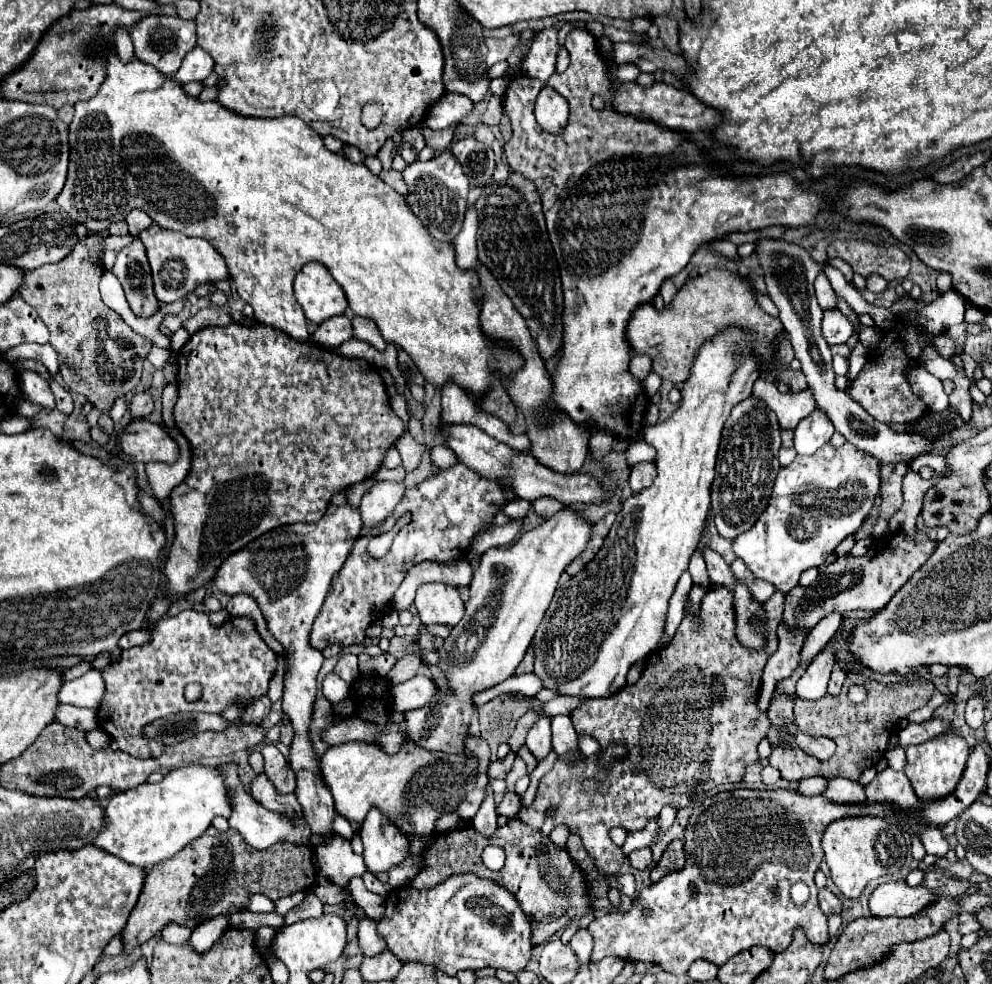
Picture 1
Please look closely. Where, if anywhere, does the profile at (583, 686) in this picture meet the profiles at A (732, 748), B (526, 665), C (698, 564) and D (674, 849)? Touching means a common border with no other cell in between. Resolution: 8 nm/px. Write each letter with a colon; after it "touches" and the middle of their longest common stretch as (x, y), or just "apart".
A: touches (607, 696)
B: touches (533, 657)
C: touches (690, 559)
D: apart

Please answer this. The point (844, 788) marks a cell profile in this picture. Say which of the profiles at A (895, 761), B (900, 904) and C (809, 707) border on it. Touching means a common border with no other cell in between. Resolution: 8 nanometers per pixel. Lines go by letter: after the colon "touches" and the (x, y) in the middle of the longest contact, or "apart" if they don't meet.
A: apart
B: apart
C: touches (845, 777)

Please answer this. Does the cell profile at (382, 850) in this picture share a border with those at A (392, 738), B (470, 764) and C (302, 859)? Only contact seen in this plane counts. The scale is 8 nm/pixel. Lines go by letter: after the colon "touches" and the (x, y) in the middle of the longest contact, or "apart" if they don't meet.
A: apart
B: touches (387, 817)
C: apart

